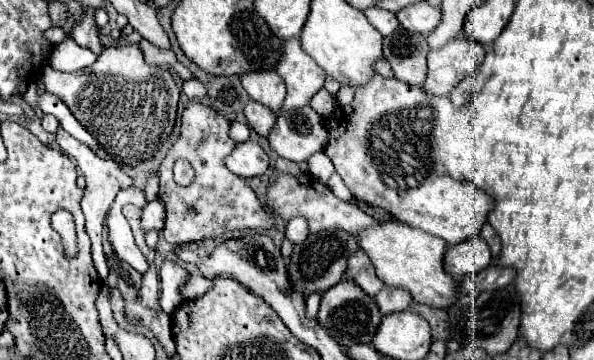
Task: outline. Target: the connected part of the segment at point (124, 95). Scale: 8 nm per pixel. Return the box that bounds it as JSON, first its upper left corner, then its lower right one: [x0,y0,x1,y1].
[39,44,179,166]

